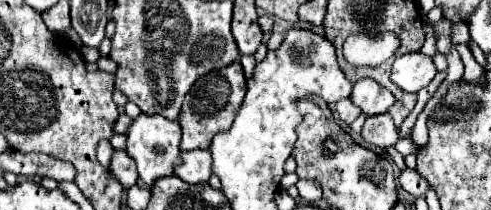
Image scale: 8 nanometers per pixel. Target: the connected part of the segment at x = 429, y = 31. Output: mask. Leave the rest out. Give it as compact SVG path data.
M426 26L426 42L424 42L422 54L426 54L426 56L436 54L436 38L434 38L434 28L432 26Z

